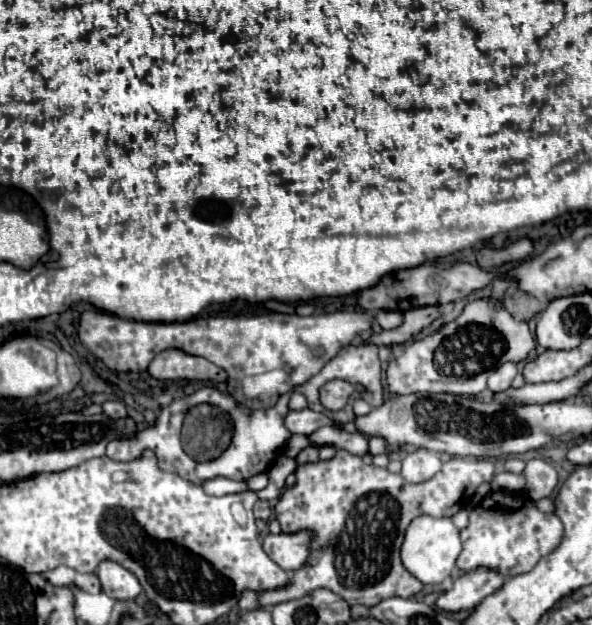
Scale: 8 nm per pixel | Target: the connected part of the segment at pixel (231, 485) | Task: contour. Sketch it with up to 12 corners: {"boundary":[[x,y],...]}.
{"boundary":[[213,478],[203,490],[213,496],[247,492],[245,482],[229,478]]}

